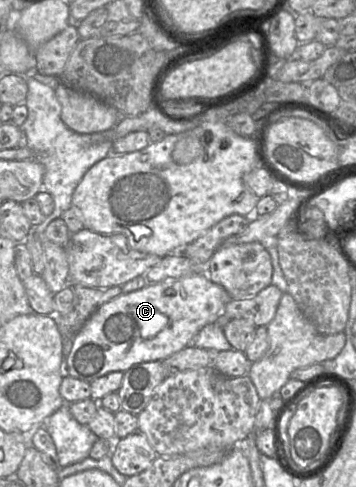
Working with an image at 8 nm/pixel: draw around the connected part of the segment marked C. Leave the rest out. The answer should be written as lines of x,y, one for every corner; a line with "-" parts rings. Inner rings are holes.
205,272
167,278
161,282
148,283
139,290
122,293
102,304
77,332
67,356
67,374
91,383
110,372
125,372
138,363
163,361
190,344
205,325
215,323
230,299
226,290
214,283

